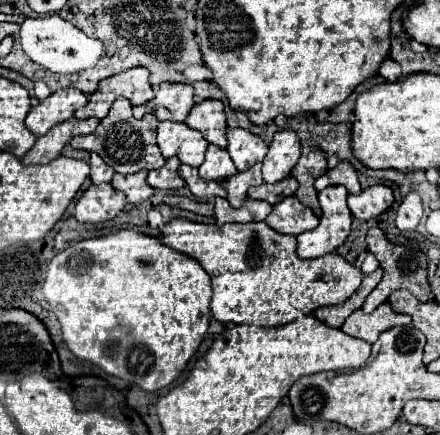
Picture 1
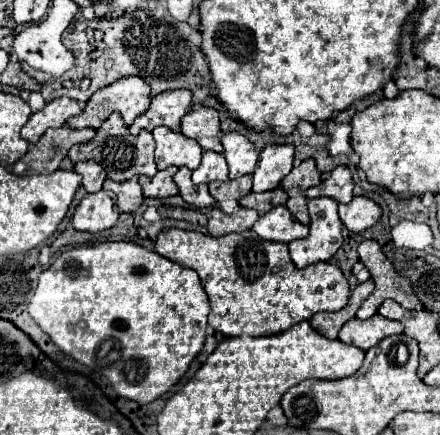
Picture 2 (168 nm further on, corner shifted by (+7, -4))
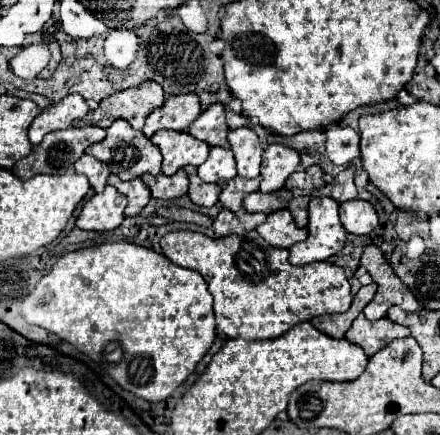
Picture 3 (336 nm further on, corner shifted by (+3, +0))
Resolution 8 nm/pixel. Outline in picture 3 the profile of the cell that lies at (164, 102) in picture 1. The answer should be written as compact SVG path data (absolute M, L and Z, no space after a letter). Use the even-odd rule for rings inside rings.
M178 94L166 100L160 108L154 108L152 114L148 114L148 120L144 124L144 134L152 138L158 130L186 130L196 116L200 114L200 102L196 94Z

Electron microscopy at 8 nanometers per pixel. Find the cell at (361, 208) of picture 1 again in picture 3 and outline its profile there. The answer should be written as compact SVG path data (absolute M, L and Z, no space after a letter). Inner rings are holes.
M348 200L340 204L340 220L350 234L370 234L378 226L378 214L368 200Z

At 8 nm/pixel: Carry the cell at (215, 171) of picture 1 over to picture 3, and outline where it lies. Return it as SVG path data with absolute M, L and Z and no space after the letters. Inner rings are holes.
M212 146L208 160L198 168L198 176L204 182L220 182L236 176L236 162L230 150Z

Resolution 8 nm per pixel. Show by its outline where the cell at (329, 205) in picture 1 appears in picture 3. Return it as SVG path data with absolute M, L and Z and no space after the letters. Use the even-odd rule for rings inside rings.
M312 198L308 206L308 238L290 248L290 262L304 266L308 262L328 260L338 254L346 242L346 230L340 224L338 202L332 198Z

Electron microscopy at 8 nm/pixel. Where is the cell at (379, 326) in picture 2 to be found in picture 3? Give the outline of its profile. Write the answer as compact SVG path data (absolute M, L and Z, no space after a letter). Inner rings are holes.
M360 314L346 332L346 340L352 344L358 344L368 356L376 354L390 340L404 338L404 336L410 336L410 332L402 324L392 324L392 320L388 318L370 322L364 314Z

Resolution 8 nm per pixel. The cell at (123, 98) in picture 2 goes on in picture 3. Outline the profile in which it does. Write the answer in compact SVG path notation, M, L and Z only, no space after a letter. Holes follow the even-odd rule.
M144 82L140 86L122 90L104 98L96 110L90 110L86 118L74 120L74 126L100 126L108 128L116 118L124 118L130 122L134 130L142 130L146 116L164 104L164 94L160 84Z

